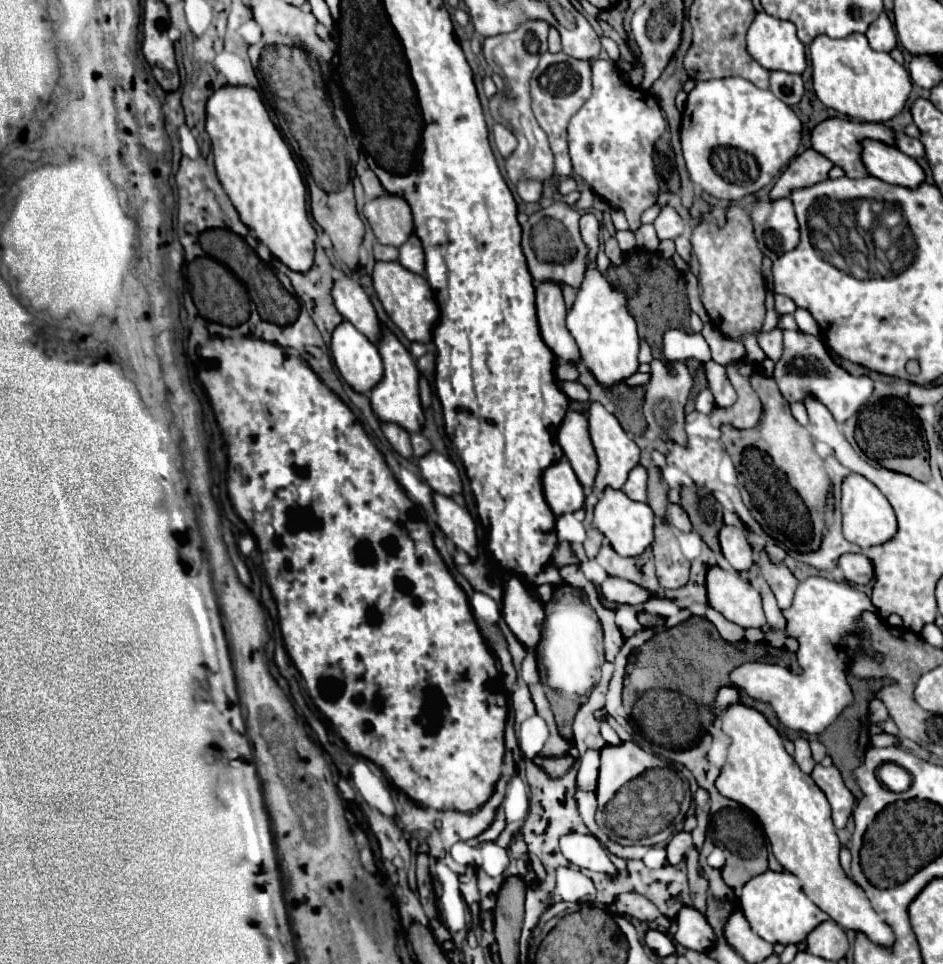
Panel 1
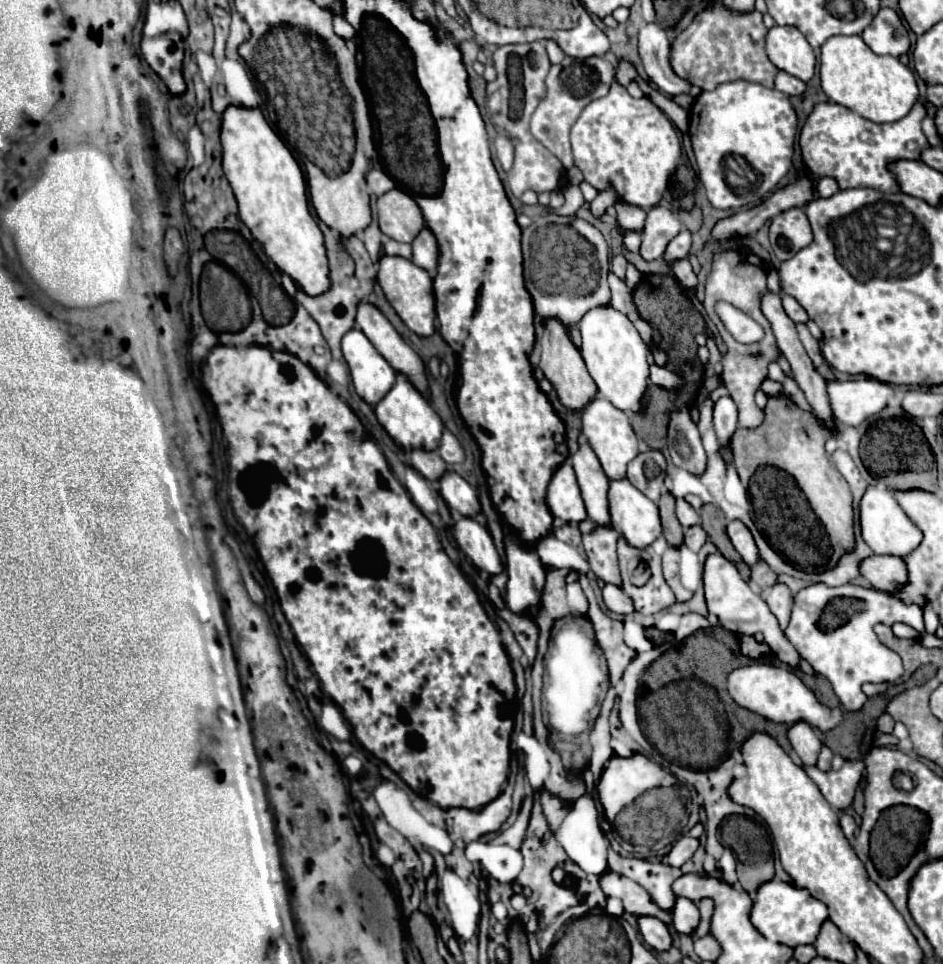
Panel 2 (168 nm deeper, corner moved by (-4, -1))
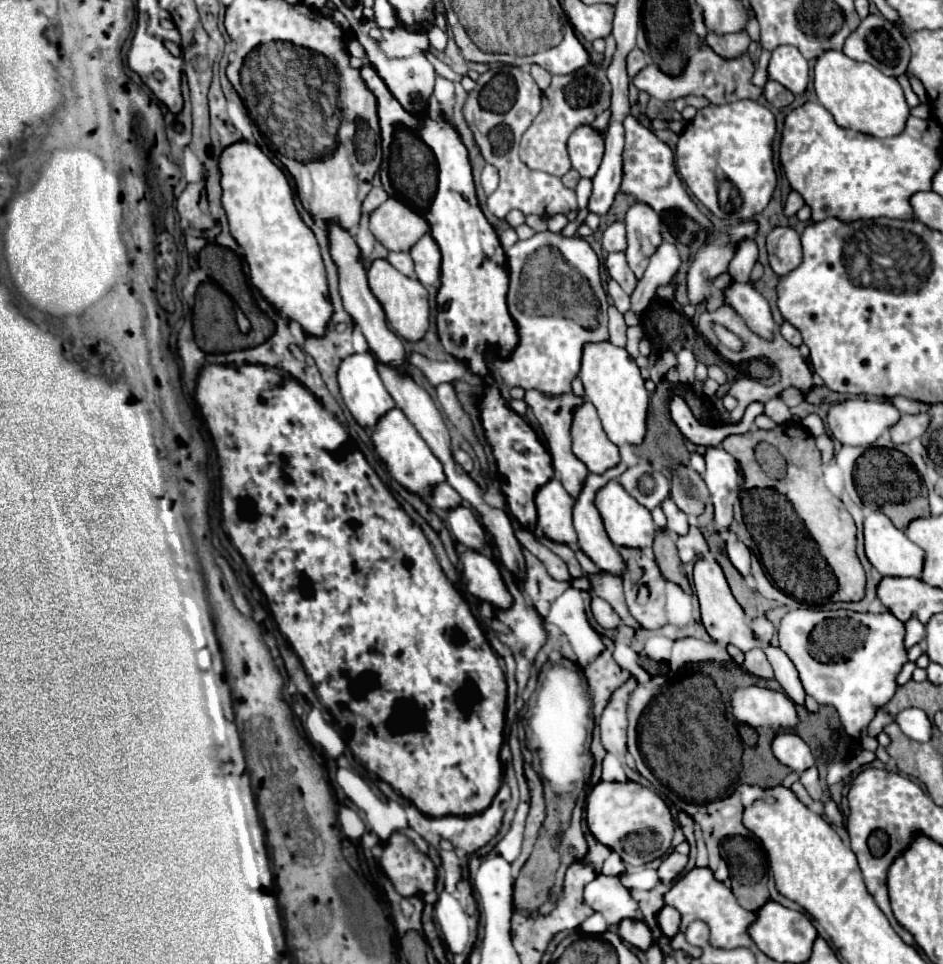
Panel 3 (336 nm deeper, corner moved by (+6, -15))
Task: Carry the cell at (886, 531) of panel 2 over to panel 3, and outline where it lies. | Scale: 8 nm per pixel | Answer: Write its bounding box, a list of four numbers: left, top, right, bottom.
[865,511,925,577]

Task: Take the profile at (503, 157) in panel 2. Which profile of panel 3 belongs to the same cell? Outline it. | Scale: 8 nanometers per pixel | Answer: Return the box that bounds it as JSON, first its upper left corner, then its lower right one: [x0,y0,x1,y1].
[481,165,499,195]

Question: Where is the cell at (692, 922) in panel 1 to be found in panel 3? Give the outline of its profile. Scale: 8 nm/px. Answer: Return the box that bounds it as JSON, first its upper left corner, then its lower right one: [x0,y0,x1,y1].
[657,905,681,937]

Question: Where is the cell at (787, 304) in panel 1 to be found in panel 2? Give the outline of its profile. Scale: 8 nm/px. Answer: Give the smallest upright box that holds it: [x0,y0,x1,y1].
[781,295,807,323]

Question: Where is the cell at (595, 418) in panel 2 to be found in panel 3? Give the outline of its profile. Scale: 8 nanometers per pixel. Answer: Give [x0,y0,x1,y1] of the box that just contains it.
[571,401,619,475]

